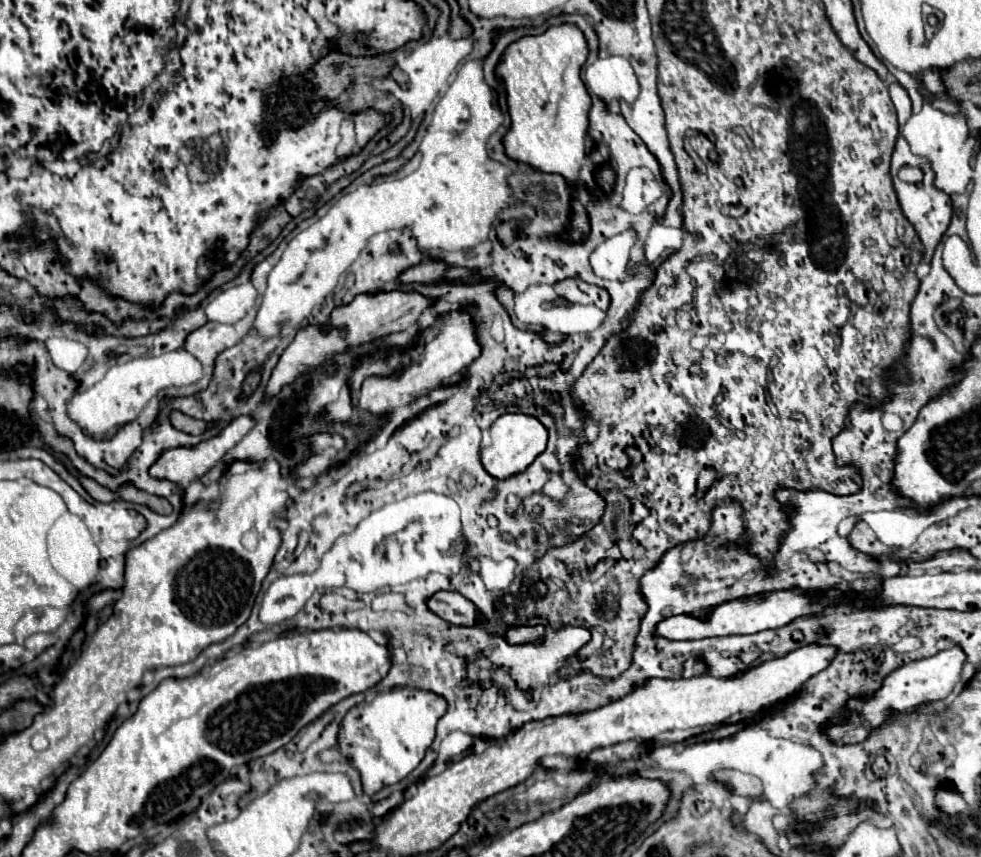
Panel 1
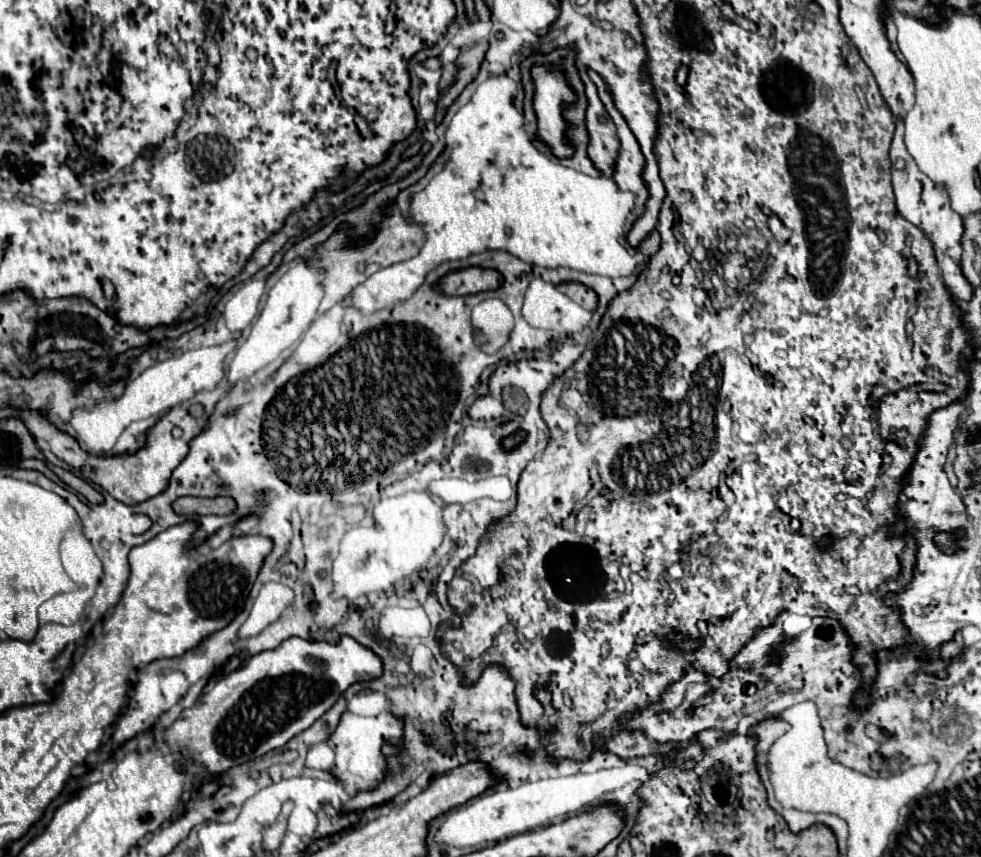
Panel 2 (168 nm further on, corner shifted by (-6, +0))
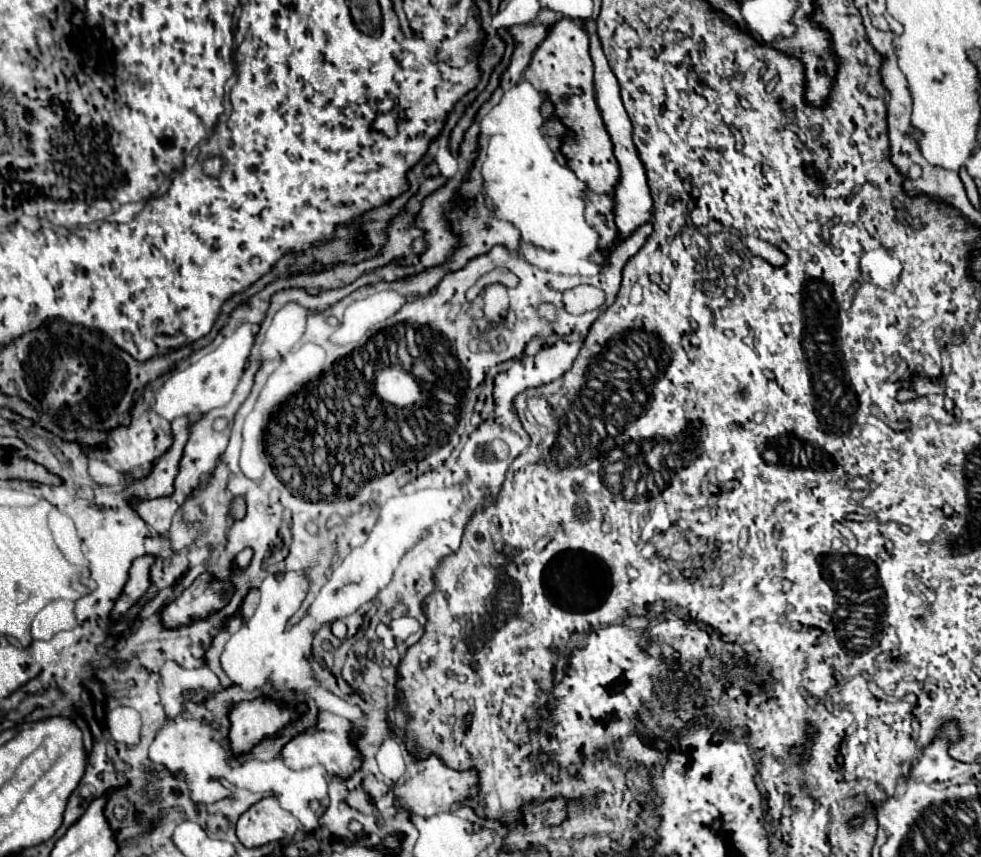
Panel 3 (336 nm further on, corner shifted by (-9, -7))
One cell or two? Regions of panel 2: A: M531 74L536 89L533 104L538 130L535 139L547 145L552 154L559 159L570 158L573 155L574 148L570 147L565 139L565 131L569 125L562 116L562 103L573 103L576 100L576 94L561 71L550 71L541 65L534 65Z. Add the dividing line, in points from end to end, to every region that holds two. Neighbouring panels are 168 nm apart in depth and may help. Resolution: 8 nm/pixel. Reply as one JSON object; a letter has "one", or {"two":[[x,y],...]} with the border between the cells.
{"A":"one"}

